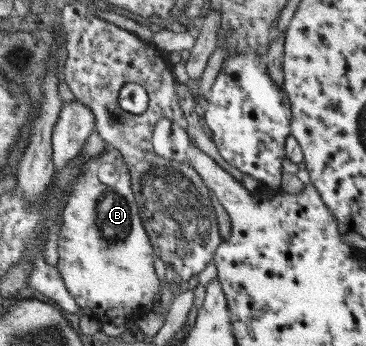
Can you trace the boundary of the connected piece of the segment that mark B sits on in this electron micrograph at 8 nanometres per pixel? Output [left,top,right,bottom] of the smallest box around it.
[57,146,161,324]

